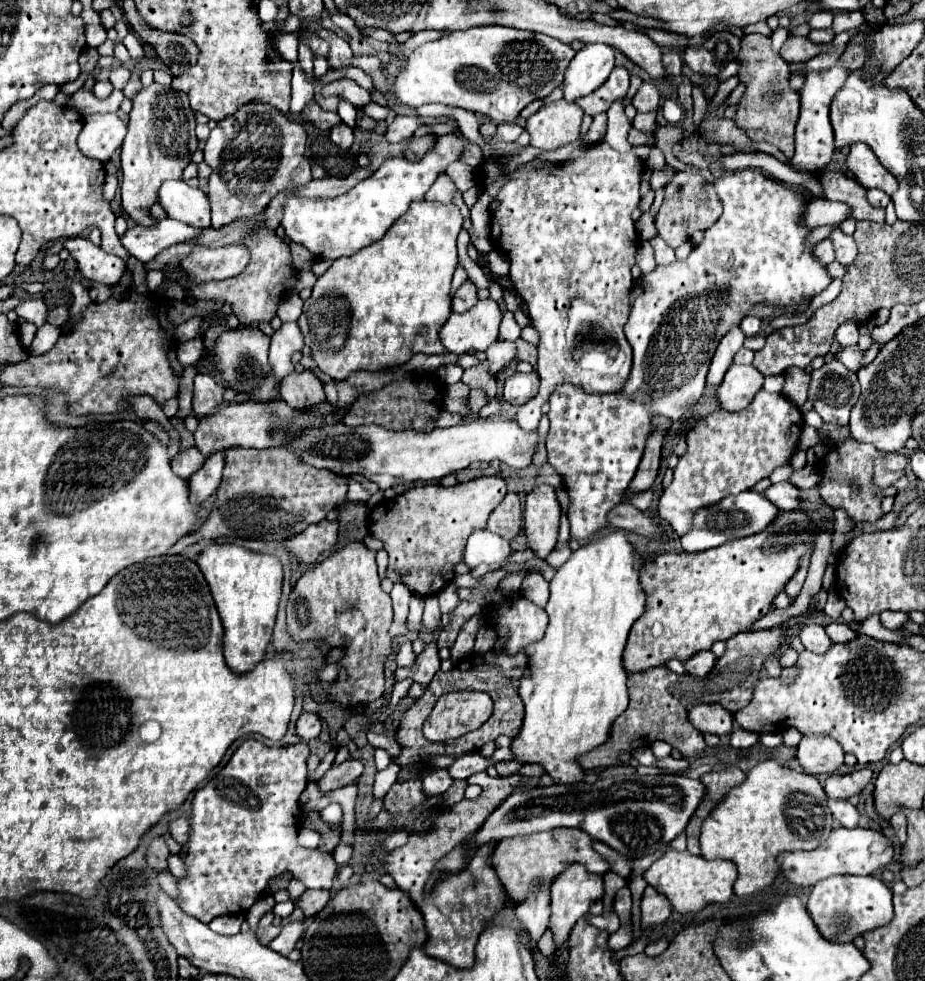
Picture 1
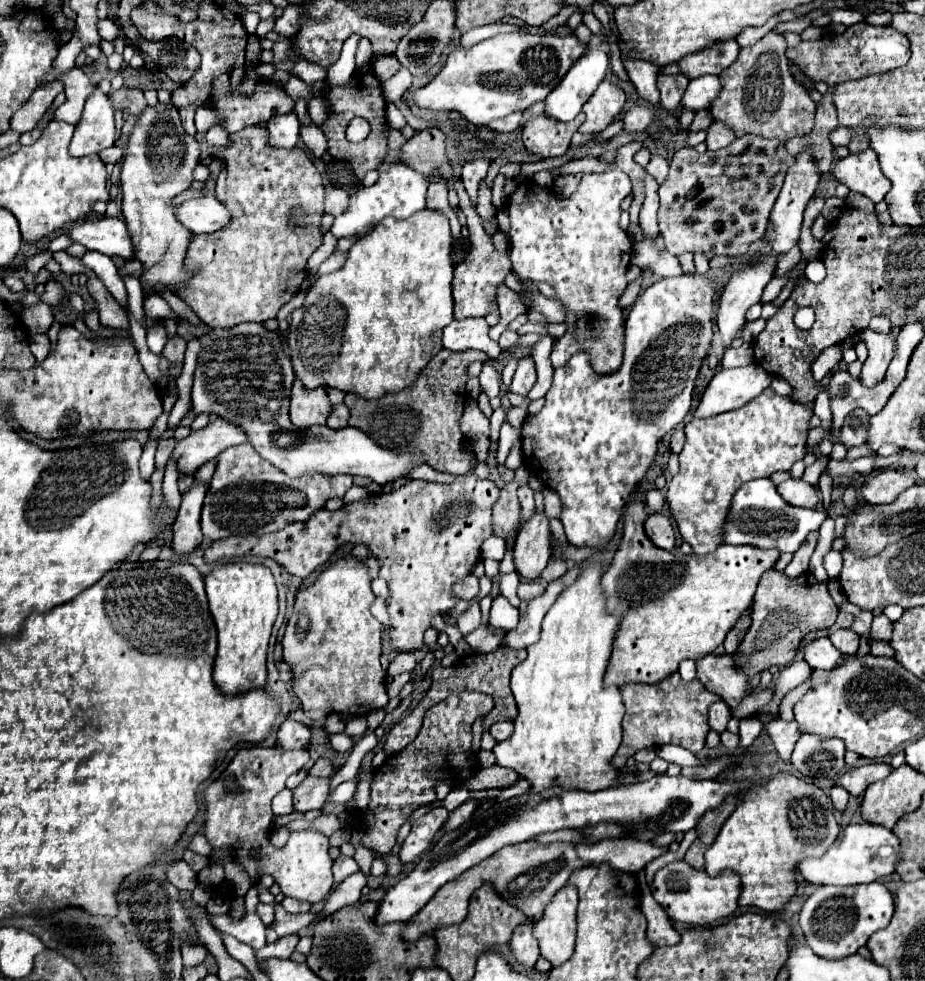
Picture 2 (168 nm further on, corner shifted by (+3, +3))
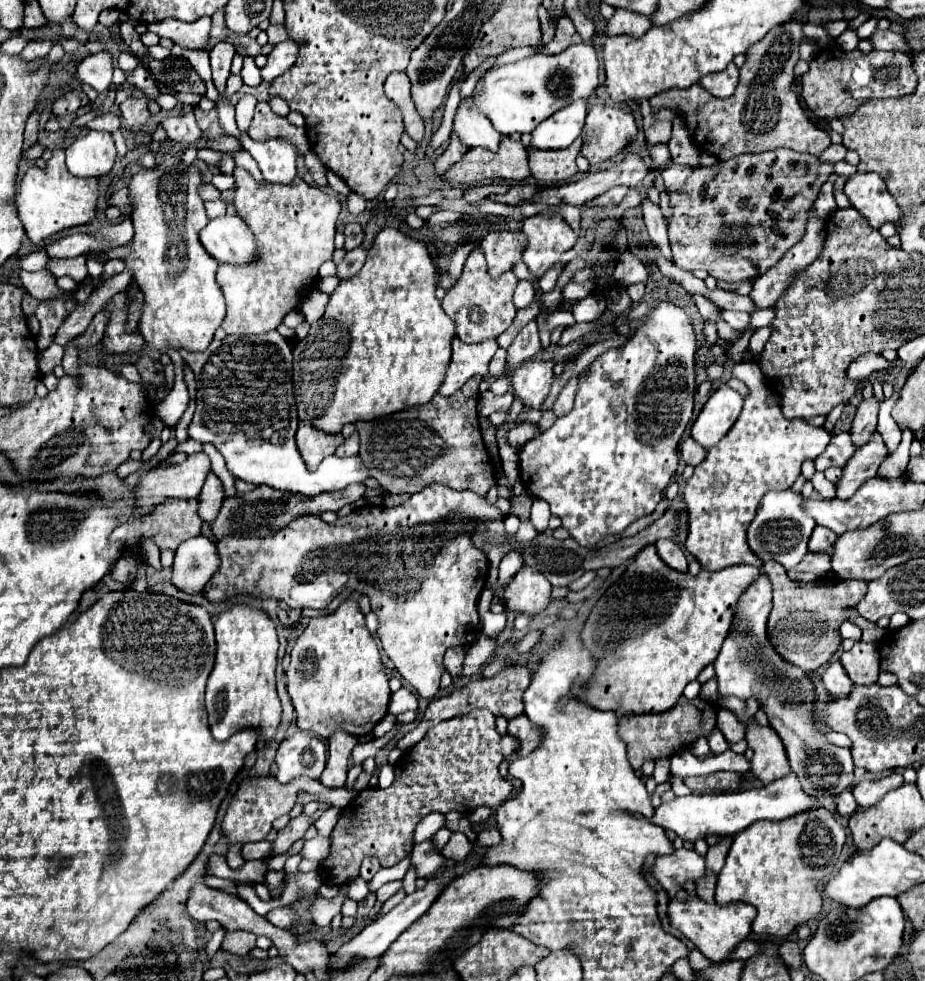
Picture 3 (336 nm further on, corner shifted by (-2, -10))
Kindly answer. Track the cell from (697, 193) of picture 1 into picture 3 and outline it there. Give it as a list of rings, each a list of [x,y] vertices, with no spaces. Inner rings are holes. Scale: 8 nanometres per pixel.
[[[775,149],[775,151],[765,151],[765,153],[757,153],[757,155],[737,155],[731,157],[727,161],[717,161],[711,167],[699,167],[691,173],[685,189],[681,193],[671,193],[671,207],[673,207],[673,219],[669,223],[669,241],[671,241],[671,251],[675,257],[675,265],[685,269],[685,271],[695,271],[695,269],[703,269],[709,275],[713,275],[715,279],[721,281],[729,281],[729,283],[737,283],[737,281],[751,281],[759,275],[763,275],[767,269],[771,269],[773,265],[777,265],[777,261],[797,243],[801,241],[801,237],[805,235],[805,225],[807,225],[807,215],[809,209],[813,207],[821,185],[829,179],[829,175],[835,173],[835,167],[831,163],[823,163],[813,155],[805,155],[805,153],[795,153],[791,149]]]

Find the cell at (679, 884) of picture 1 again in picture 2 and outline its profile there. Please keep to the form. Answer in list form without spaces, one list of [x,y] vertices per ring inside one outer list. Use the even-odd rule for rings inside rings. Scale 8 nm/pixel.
[[[680,860],[666,864],[654,874],[652,896],[668,912],[672,920],[692,926],[712,926],[718,918],[734,914],[740,896],[740,876],[732,870],[724,870],[718,876],[710,876],[708,872],[698,872],[696,868]]]

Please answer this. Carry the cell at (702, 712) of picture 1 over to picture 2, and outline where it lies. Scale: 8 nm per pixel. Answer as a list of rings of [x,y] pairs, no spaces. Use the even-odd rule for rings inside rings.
[[[720,700],[720,702],[710,704],[710,708],[708,708],[708,726],[710,726],[712,730],[724,732],[730,718],[732,718],[732,714],[730,714],[730,708],[728,708],[726,702]]]

